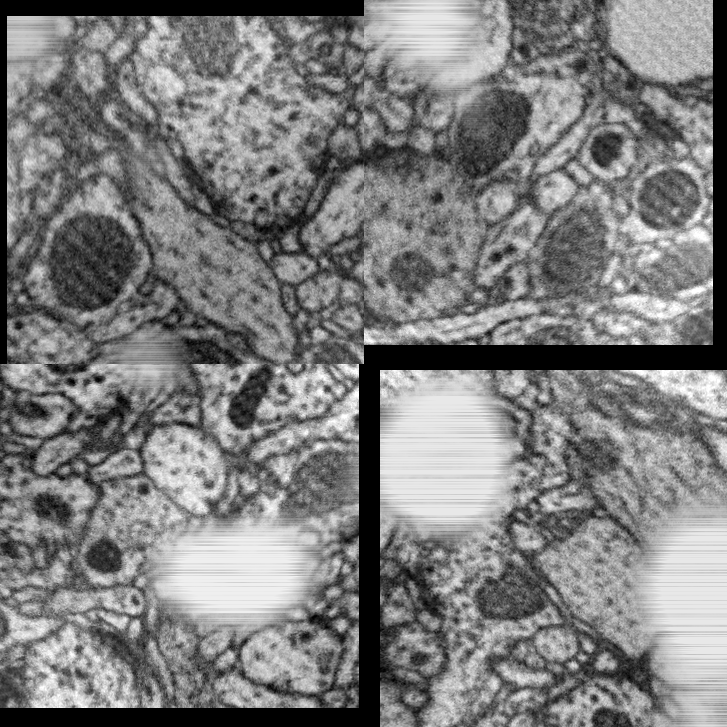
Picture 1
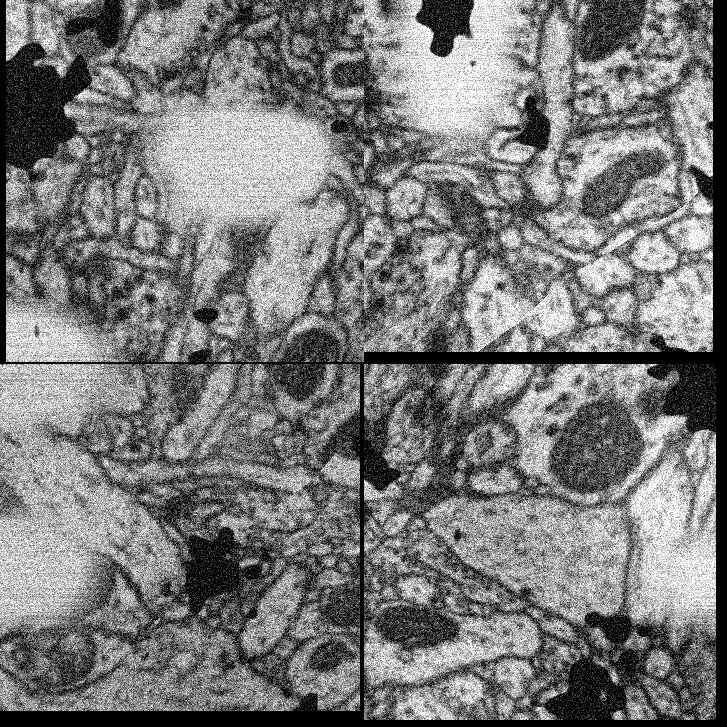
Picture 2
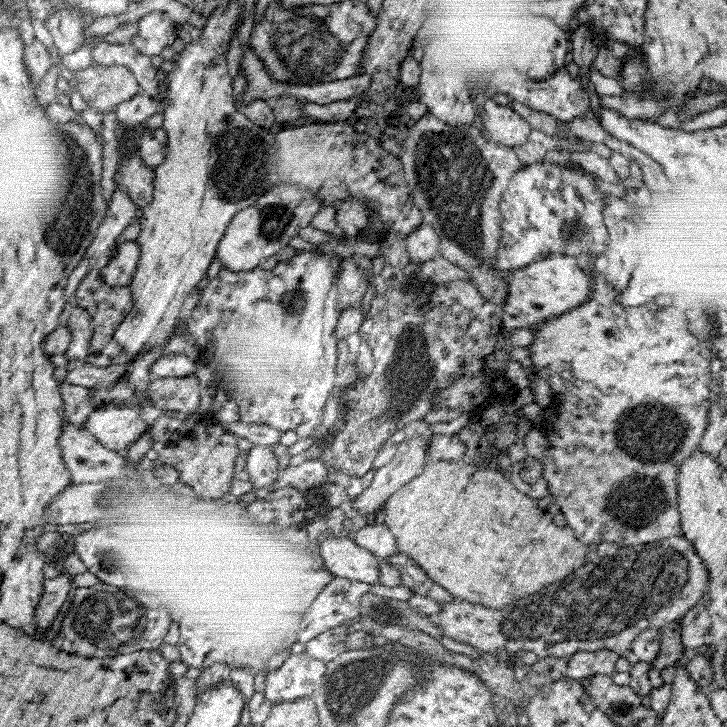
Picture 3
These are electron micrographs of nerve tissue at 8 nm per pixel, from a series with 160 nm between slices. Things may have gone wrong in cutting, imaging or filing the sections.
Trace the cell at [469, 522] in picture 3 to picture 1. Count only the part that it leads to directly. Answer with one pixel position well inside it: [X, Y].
[604, 581]

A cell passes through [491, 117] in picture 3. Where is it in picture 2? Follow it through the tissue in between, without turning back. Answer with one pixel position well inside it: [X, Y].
[513, 146]

